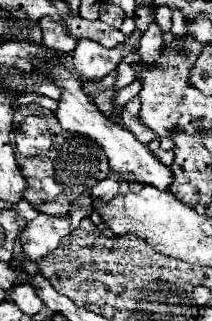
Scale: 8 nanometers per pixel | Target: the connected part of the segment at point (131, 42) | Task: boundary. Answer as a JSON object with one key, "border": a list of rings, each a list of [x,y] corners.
{"border":[[[136,30],[132,36],[128,36],[128,42],[120,44],[114,50],[108,50],[94,40],[86,40],[86,38],[78,40],[78,46],[72,54],[76,72],[90,82],[102,80],[104,76],[108,76],[110,72],[116,70],[116,66],[120,64],[120,60],[126,54],[134,52],[134,46],[138,40],[140,40],[140,30]]]}

